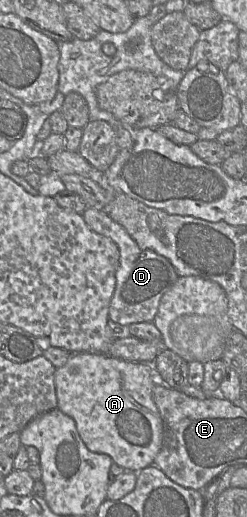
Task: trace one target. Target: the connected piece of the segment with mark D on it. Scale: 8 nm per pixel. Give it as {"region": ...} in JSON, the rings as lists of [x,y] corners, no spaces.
{"region":[[[87,207],[82,216],[91,230],[110,238],[119,249],[119,266],[109,306],[109,319],[126,326],[139,322],[153,322],[161,297],[179,277],[170,261],[152,250],[140,249],[127,231],[103,210]]]}

